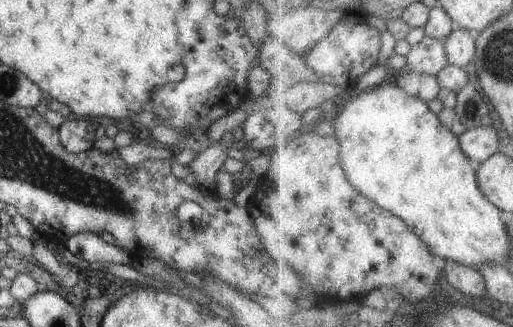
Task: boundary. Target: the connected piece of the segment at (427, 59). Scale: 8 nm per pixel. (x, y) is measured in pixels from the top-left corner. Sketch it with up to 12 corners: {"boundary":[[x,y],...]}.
{"boundary":[[432,38],[411,48],[406,70],[439,77],[450,64],[446,40]]}

